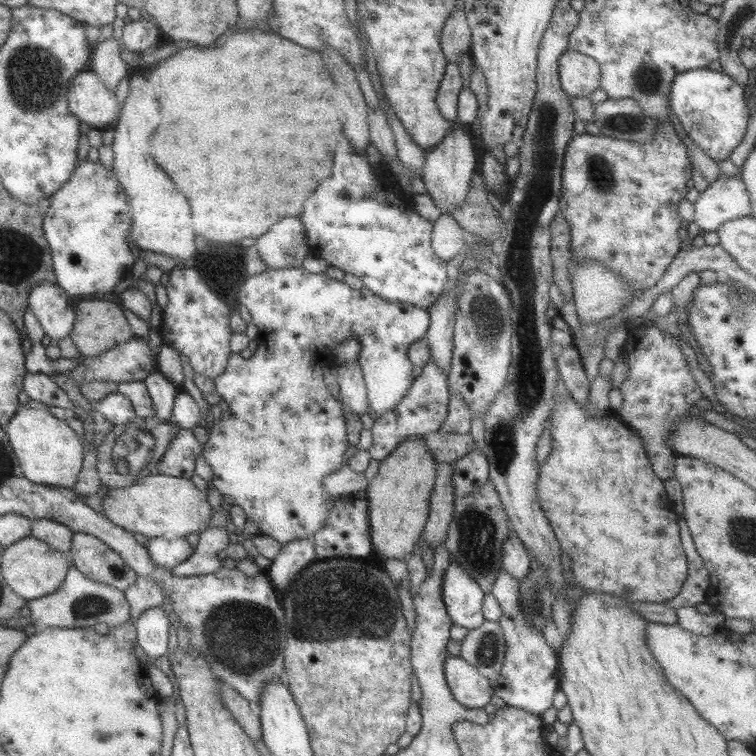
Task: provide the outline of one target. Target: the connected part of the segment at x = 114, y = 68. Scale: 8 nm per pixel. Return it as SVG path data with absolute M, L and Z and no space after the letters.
M111 36L97 43L91 50L88 69L99 78L107 90L115 92L121 78L127 77L129 66L119 56L119 46Z

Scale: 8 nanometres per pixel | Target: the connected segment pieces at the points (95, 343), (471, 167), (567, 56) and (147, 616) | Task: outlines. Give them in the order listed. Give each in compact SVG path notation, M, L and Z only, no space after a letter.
M107 300L74 301L75 321L69 336L76 350L84 357L97 356L113 346L131 340L134 334L123 316L121 307Z
M458 123L458 126L445 135L443 140L424 152L424 163L421 170L420 180L426 189L426 194L430 195L436 208L441 213L453 211L453 207L461 205L467 191L469 190L469 178L477 172L480 152L473 144L471 133L467 125Z
M568 49L559 55L558 77L567 96L589 97L600 85L600 68L594 58Z
M161 606L143 611L135 622L136 643L153 661L167 652L169 619Z

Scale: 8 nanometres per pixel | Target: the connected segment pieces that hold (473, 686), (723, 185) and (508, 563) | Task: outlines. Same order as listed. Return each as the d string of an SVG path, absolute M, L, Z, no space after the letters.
M447 654L443 662L443 675L451 695L465 708L482 710L493 696L489 679L460 656Z
M720 174L699 193L693 208L692 221L703 232L713 232L725 221L749 215L751 202L740 176Z
M510 529L501 546L501 568L511 574L517 582L521 582L529 570L529 554L523 542Z

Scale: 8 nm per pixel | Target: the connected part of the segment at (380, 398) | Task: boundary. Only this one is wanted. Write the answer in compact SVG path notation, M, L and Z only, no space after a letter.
M302 267L283 268L281 270L265 269L261 274L249 276L249 278L243 282L243 286L239 288L237 298L239 299L239 303L249 311L251 323L257 326L260 333L255 338L257 346L254 353L251 353L251 357L242 358L239 356L239 353L229 354L225 370L223 370L222 374L219 374L219 377L212 380L214 383L214 392L217 392L220 398L226 402L229 411L221 411L220 418L213 420L211 428L208 431L207 440L202 444L202 456L203 460L211 467L210 483L214 488L221 495L227 494L227 496L233 499L233 505L239 506L239 508L245 512L247 521L256 525L258 534L269 536L269 538L273 538L273 540L277 540L279 544L284 545L295 539L313 537L315 531L321 529L320 527L326 519L327 511L329 511L329 507L333 505L333 498L331 498L331 496L325 492L325 488L323 488L323 477L339 470L343 466L344 461L342 460L342 456L349 445L347 442L347 430L342 407L340 403L333 398L333 395L328 392L327 386L323 381L323 366L325 366L329 354L333 352L337 344L340 344L345 338L349 338L349 336L359 342L360 351L357 361L362 369L362 378L365 384L368 406L370 406L376 414L380 415L385 411L393 409L399 400L401 400L401 397L408 392L409 386L413 383L414 378L413 374L411 374L411 372L413 372L413 364L407 359L407 346L426 336L430 317L426 309L409 304L402 304L401 302L386 302L379 298L379 296L371 293L367 288L362 287L359 290L353 290L353 288L349 288L347 284L339 282L339 280L328 278L326 273L310 274Z

